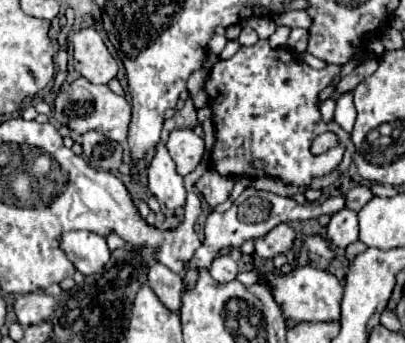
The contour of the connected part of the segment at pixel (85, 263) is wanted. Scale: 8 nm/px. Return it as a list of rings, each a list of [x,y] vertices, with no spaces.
[[[67,231],[59,237],[59,247],[85,277],[99,273],[111,255],[105,237],[91,231]]]

